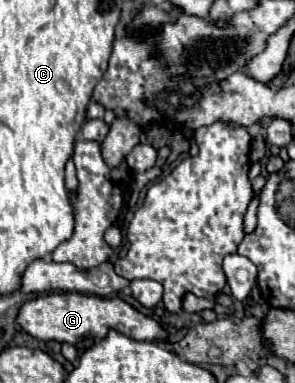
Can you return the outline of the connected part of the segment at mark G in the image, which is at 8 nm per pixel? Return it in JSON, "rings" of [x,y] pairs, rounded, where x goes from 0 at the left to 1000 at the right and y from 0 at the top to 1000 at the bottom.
{"rings":[[[163,765],[149,775],[108,781],[81,791],[61,822],[61,849],[115,875],[122,885],[190,885],[197,896],[271,896],[292,880],[339,890],[366,875],[373,859],[434,875],[468,890],[563,890],[569,864],[515,828],[475,817],[454,807],[441,791],[420,781],[359,781],[359,775],[325,775],[325,770],[285,770],[285,765]]]}

